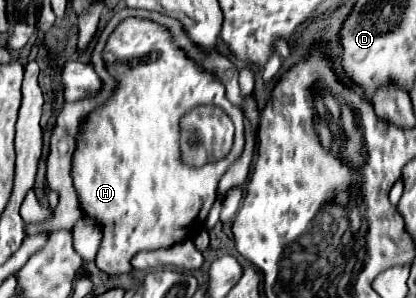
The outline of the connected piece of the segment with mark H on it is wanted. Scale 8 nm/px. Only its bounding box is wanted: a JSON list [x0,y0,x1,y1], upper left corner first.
[71,18,245,274]

